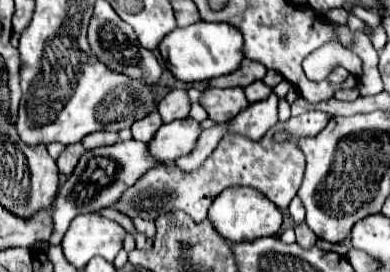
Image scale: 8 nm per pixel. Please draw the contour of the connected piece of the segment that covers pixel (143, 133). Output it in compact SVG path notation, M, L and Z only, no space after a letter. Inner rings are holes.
M149 113L147 117L139 119L133 123L131 127L131 133L133 133L133 139L137 141L143 141L143 143L149 143L151 137L157 133L157 129L163 125L159 113Z

